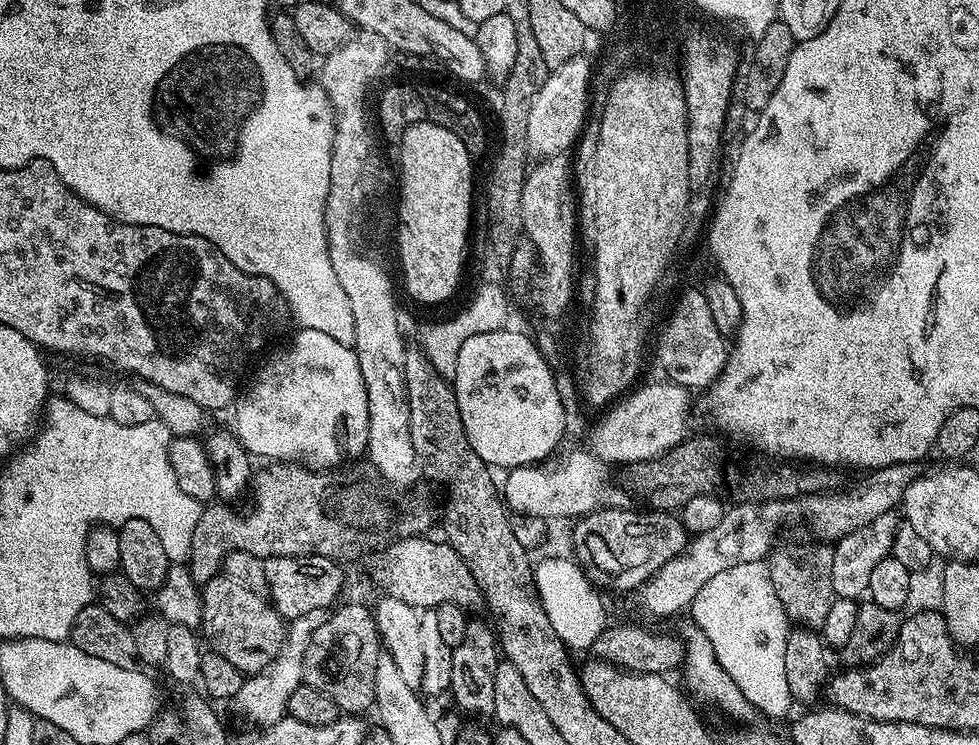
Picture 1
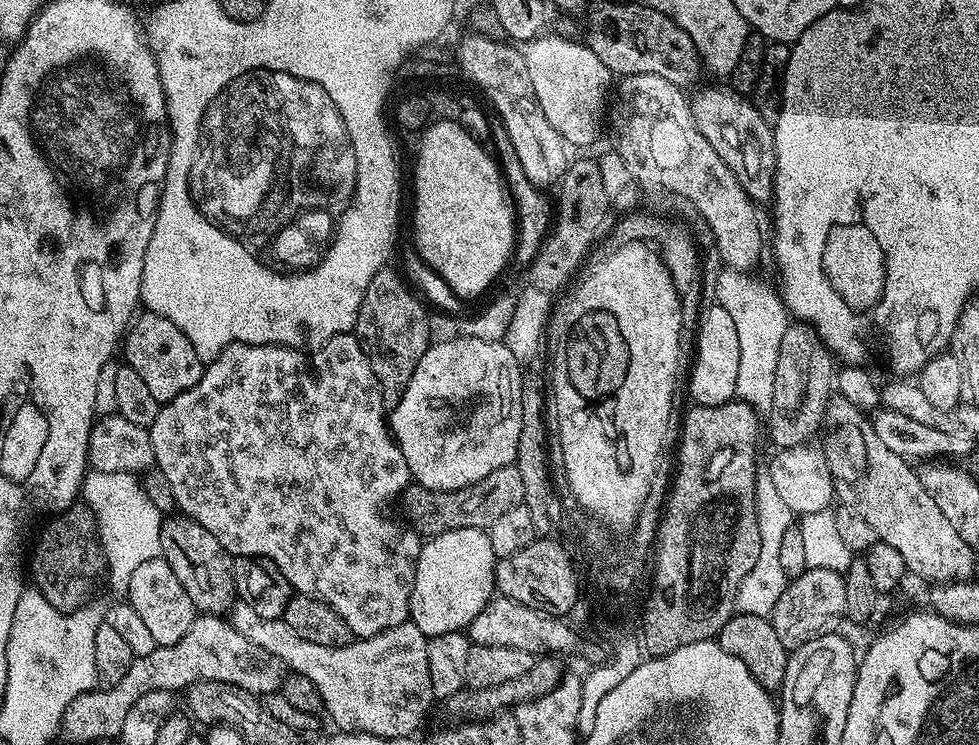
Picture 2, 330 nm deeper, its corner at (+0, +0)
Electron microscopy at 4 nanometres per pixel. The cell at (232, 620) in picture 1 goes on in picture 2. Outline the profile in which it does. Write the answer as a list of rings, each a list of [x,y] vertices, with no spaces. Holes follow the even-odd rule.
[[[183,514],[169,515],[160,526],[158,552],[170,570],[174,570],[178,582],[182,582],[182,590],[190,594],[190,602],[194,602],[197,613],[223,617],[237,603],[232,573],[234,557],[214,534],[210,534],[210,530],[206,530],[206,526]]]

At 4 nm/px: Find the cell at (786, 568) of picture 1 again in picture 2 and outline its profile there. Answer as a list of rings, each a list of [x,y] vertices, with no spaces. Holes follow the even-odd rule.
[[[789,323],[778,348],[773,406],[766,416],[766,434],[777,444],[777,449],[807,443],[820,423],[825,423],[829,399],[834,392],[834,377],[838,372],[832,360],[834,354],[825,346],[824,339],[811,324]]]

